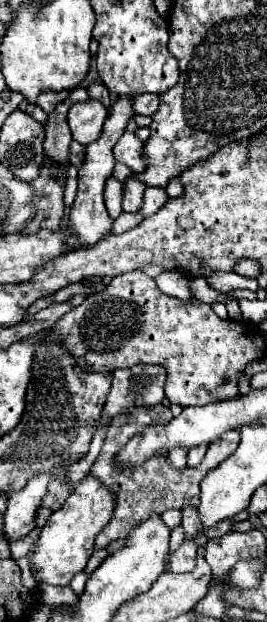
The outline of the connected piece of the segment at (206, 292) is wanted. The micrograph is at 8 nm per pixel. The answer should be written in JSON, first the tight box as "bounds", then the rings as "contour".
{"bounds":[190,280,230,304],"contour":[[[190,280],[190,288],[192,288],[192,294],[196,296],[196,300],[202,300],[202,302],[208,302],[208,304],[214,304],[214,302],[228,302],[230,296],[228,294],[216,294],[216,290],[212,290],[210,286],[206,286],[204,280]]]}

